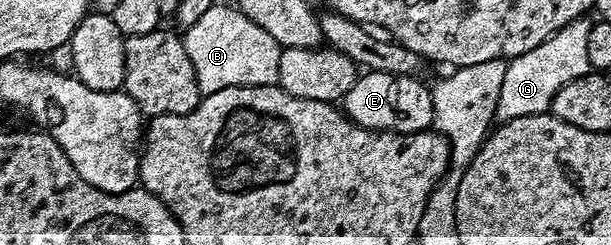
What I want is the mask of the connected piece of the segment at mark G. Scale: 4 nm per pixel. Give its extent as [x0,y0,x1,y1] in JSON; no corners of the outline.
[495,17,593,124]

